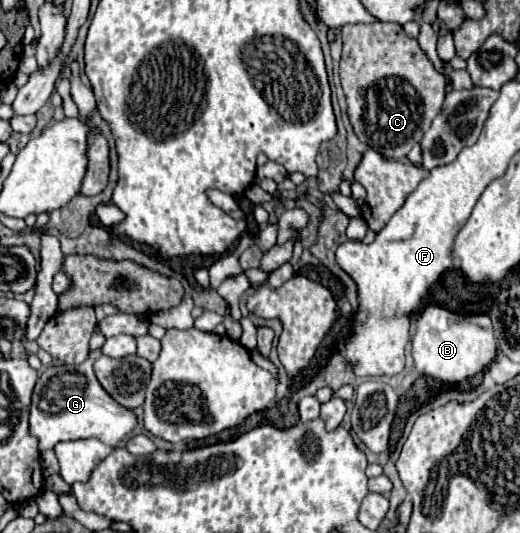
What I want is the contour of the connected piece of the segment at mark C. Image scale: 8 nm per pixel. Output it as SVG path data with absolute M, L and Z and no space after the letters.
M345 24L341 28L343 56L339 64L339 78L347 100L347 116L351 120L355 136L369 148L387 156L389 160L401 160L421 140L431 126L431 120L439 114L445 98L445 80L431 66L417 40L409 38L399 24Z

